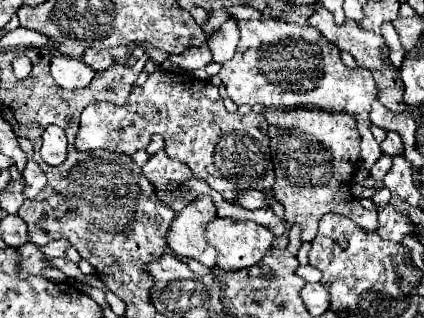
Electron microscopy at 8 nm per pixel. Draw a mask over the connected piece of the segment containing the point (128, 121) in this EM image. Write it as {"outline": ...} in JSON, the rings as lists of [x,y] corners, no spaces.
{"outline":[[[160,67],[142,87],[132,87],[124,105],[106,101],[88,105],[80,115],[76,147],[78,151],[108,149],[114,153],[134,155],[136,151],[148,147],[154,133],[166,139],[168,157],[186,163],[198,179],[222,193],[226,201],[234,201],[238,191],[264,191],[274,185],[274,167],[264,113],[228,113],[222,97],[218,95],[218,87],[194,75],[168,73]]]}

